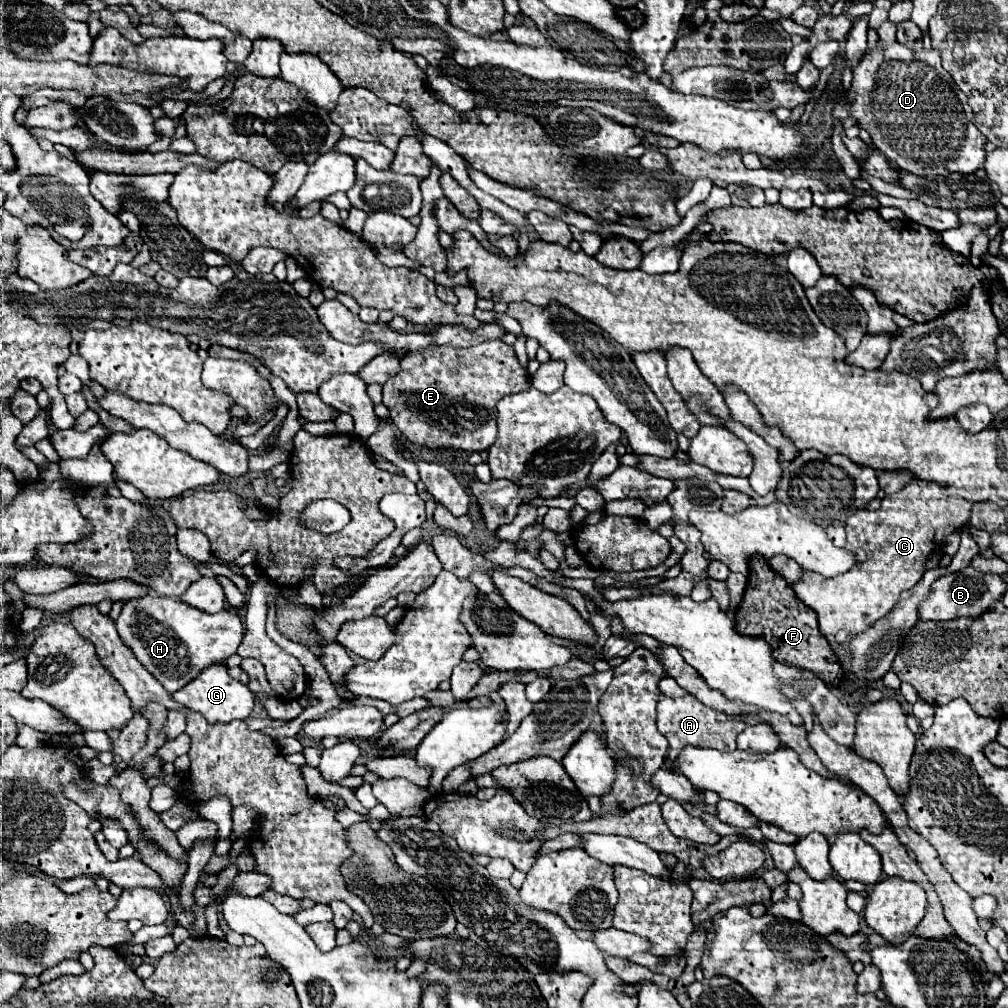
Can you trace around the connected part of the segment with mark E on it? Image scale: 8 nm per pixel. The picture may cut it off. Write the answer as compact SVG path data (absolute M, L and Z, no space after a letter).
M487 340L487 342L481 342L477 346L471 346L471 348L453 348L453 346L429 346L429 348L423 348L423 350L409 350L403 358L401 358L401 372L393 378L389 378L385 384L383 384L383 404L389 408L389 416L393 420L393 424L399 428L399 432L413 444L419 444L423 448L453 448L453 450L467 450L467 452L481 452L481 450L487 450L495 438L497 438L497 402L507 396L507 394L513 394L513 392L523 392L523 390L529 390L531 388L531 378L527 374L527 368L523 368L517 360L517 354L513 350L513 346L505 344L503 340Z

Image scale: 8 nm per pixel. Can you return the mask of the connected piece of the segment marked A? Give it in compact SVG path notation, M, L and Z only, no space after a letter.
M687 694L683 698L665 698L661 696L657 704L657 728L659 732L669 740L669 752L667 758L673 762L685 746L697 746L697 748L715 748L721 752L733 752L735 750L735 738L747 728L747 724L741 718L727 716L721 712L715 712L701 704L695 696Z

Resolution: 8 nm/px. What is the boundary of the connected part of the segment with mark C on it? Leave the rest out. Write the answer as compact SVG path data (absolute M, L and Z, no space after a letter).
M911 480L911 482L909 482L905 488L901 488L897 494L887 494L887 496L883 498L879 510L875 510L875 512L871 512L871 510L857 510L857 512L847 520L847 524L845 524L845 530L847 530L847 544L845 544L845 548L847 548L849 552L855 554L855 558L857 558L857 566L853 566L849 572L839 574L839 576L833 576L833 578L825 578L825 576L817 574L817 572L805 572L805 574L801 576L801 580L797 580L795 584L791 584L791 588L795 590L797 598L799 598L803 604L807 604L811 610L815 610L815 614L817 614L817 618L819 618L819 630L821 630L823 636L827 636L827 634L837 634L839 630L847 630L849 634L865 632L875 620L883 618L883 616L885 616L885 614L897 604L899 594L901 594L903 590L913 588L913 586L921 580L921 576L923 576L923 572L925 572L925 562L927 562L929 554L941 546L941 542L943 542L943 538L945 538L947 534L951 534L951 532L959 532L959 530L969 522L971 508L973 508L973 502L969 502L969 500L965 500L965 498L959 498L959 496L945 496L945 494L943 494L943 488L941 488L937 482Z

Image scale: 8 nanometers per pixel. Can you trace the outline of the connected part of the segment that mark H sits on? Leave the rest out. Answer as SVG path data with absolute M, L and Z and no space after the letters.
M155 594L141 600L129 600L115 624L125 646L133 650L135 658L163 684L169 694L187 686L205 668L225 664L225 660L233 656L241 644L241 618L237 612L221 610L217 614L207 614L197 608L189 608L181 600Z

